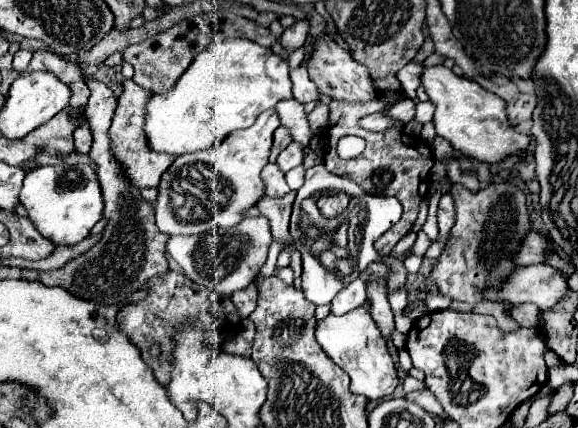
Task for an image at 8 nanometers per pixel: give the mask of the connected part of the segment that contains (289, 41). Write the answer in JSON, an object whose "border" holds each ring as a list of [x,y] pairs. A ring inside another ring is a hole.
{"border":[[[297,21],[289,29],[283,31],[279,43],[283,49],[299,49],[305,43],[305,37],[309,33],[309,23],[307,21]]]}

